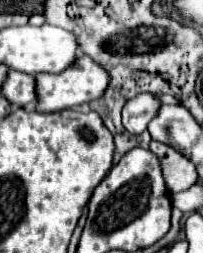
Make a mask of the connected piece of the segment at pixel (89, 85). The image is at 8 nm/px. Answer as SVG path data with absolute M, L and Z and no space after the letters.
M78 55L76 61L58 75L50 75L50 73L36 75L36 99L38 99L36 111L52 113L52 111L62 111L62 109L70 109L74 105L94 101L102 95L102 89L106 89L106 81L110 81L110 79L106 77L106 71L100 65L96 65L86 55Z

